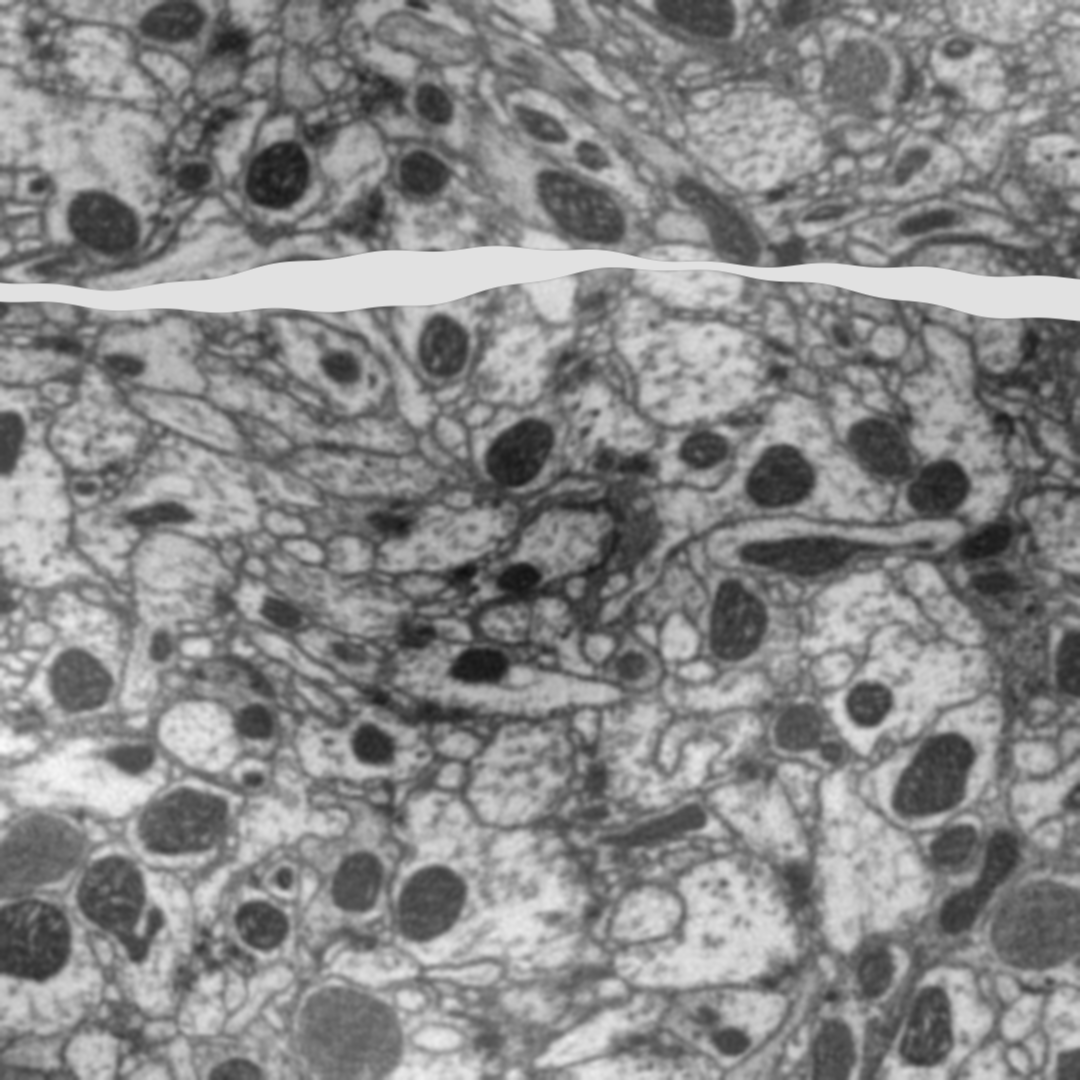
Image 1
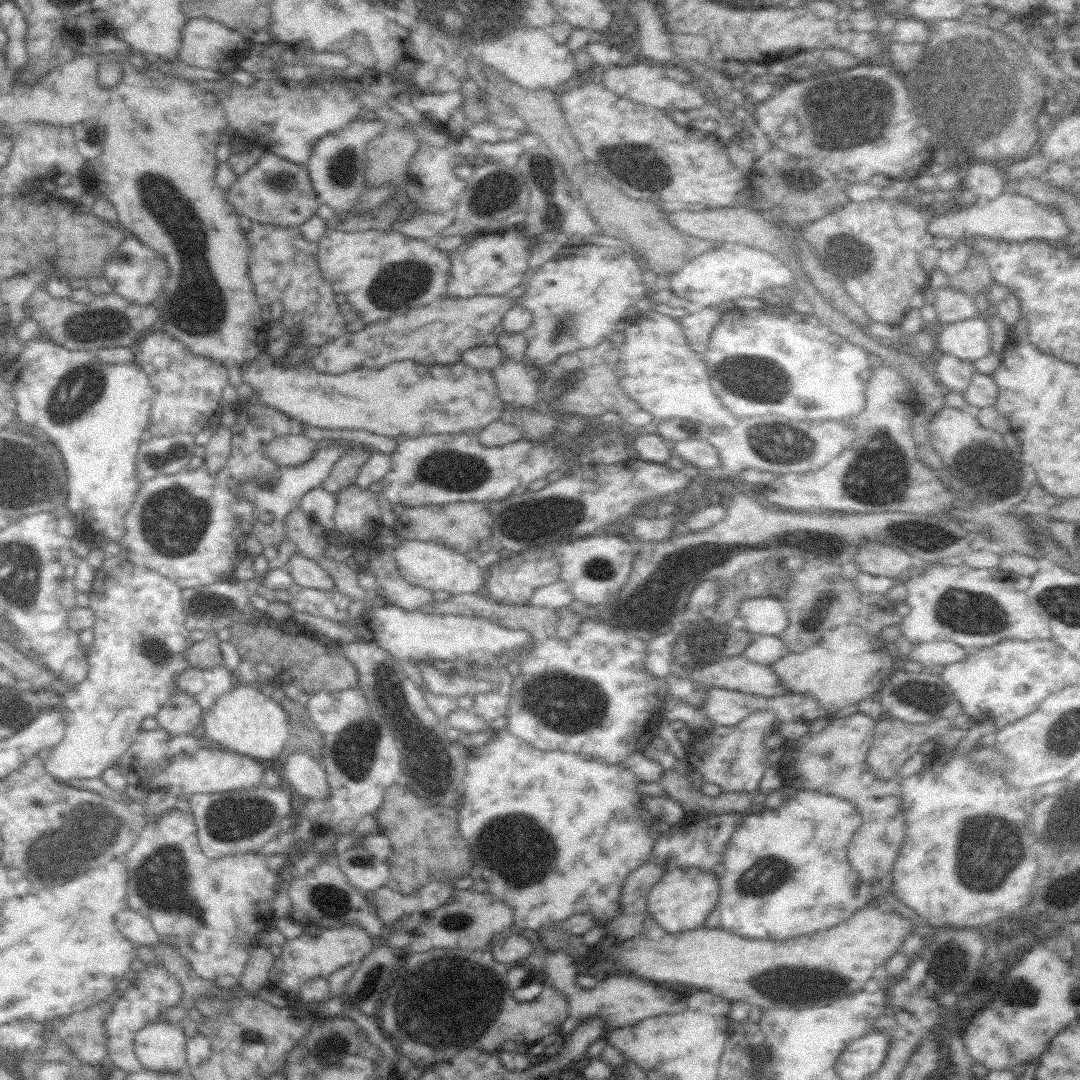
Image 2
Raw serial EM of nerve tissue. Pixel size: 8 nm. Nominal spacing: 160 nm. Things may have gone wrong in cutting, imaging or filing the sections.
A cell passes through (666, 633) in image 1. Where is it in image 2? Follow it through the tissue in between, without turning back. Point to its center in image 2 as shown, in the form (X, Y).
(765, 617)

